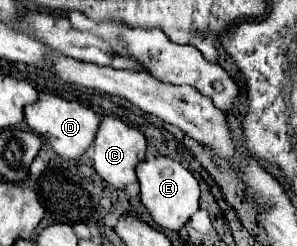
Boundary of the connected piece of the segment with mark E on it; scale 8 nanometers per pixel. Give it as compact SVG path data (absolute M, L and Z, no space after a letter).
M158 154L154 158L146 158L144 162L140 162L136 174L140 182L142 204L148 208L148 212L152 214L158 226L168 230L180 230L190 220L190 216L198 210L200 186L196 178L180 162Z

